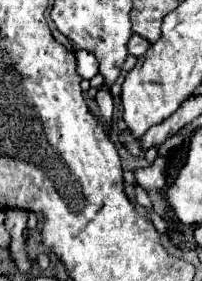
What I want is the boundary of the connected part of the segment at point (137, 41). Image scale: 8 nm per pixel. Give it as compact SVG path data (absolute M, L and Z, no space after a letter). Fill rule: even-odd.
M134 33L134 35L130 37L130 41L128 41L128 51L130 51L130 55L134 55L134 57L140 57L142 53L146 53L148 47L150 47L150 43L148 43L144 37L140 37L138 33Z

